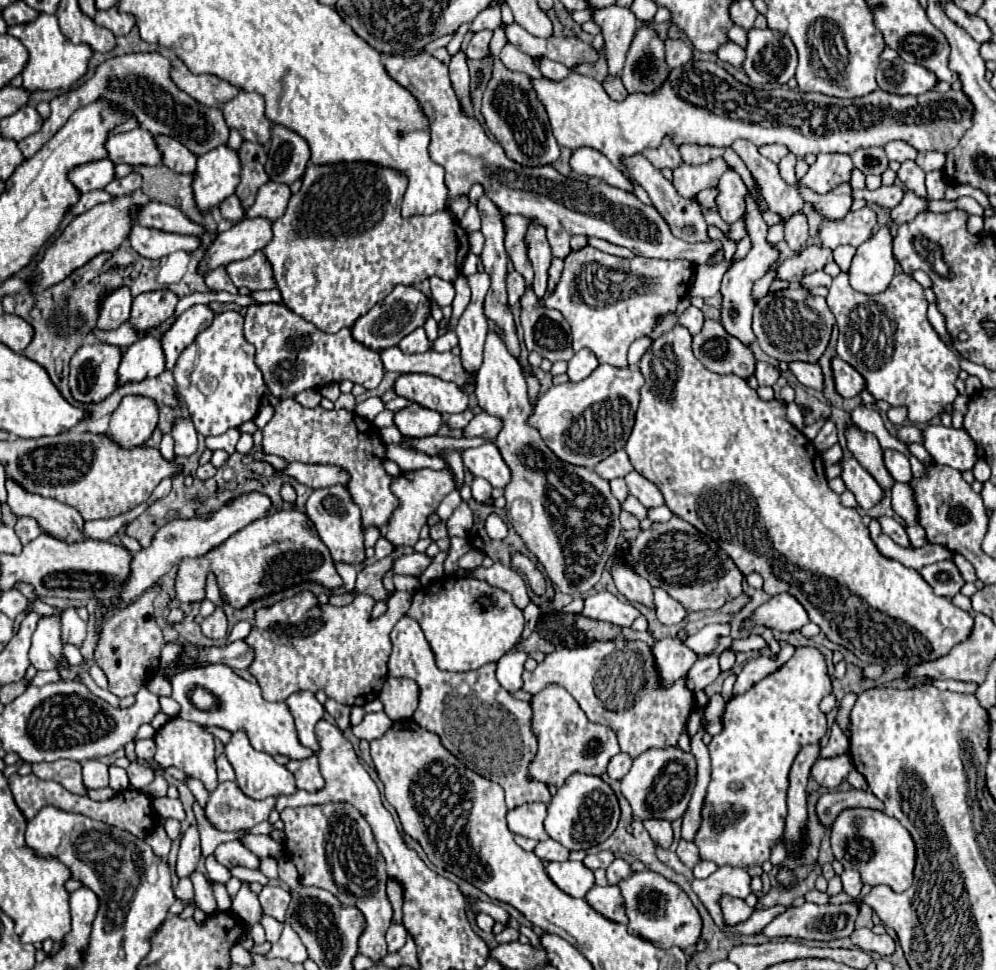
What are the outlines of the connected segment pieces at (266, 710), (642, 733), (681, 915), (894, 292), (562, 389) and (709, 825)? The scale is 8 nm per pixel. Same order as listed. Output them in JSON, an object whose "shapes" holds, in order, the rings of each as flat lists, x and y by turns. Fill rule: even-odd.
{"shapes":[[[209,664,209,666,189,666,183,670,177,670,171,676,171,688,173,688,173,698,181,704,179,716,191,722,197,722,201,726,219,726,229,732,245,730,251,746,255,750,267,752,267,754,285,754,295,760,303,760,311,756,313,752,305,746,299,744,293,716,285,702,267,702,261,696,261,688,257,682,247,682,241,676,237,676,229,666,225,664],[195,688,205,688,213,694,215,704,209,710,199,710,193,702,193,690]],[[615,638,607,642,591,642,583,648,561,648,545,656,533,672,523,672,523,690,537,694,545,686,563,686,581,706,591,722,607,724,621,738,621,750,637,758,649,748,675,746,693,708,693,694,685,688,685,680,677,680,671,688,659,686,651,648,645,642,629,642]],[[643,870,643,872,633,872,617,886,621,888,621,896,625,900,625,914,629,918,631,934,637,934,661,948,677,946,681,950,693,946,699,940,701,916,693,906,691,898,687,896,687,892,675,882,667,880,665,876,653,870]],[[849,272,833,278,827,304,837,318,837,356,849,362,867,382,867,390,891,406,907,406,911,422,929,422,955,396,959,356,949,348,927,320,927,298,923,286,911,274,895,274,881,294,857,294,849,286]],[[601,364,581,382,551,386,543,396,539,396,527,422,539,430,541,438,549,450,557,454,557,458,583,468,595,468,601,458,625,448,635,422,639,390,643,382,645,380,639,370]],[[803,646,803,648,797,648,793,658,789,662,785,662,781,668,777,668,773,674,769,674,767,678,759,680,753,688,749,688,745,694,739,694,739,696,733,696,727,706,725,706,725,714,723,714,723,734,717,734,713,736,711,744,709,744,709,754,711,754,711,782,709,782,709,788,707,788,707,796,705,796,705,806,703,806,703,824,697,832,697,838,695,838,695,844,699,846,699,856,703,860,713,860,717,866,739,866,739,868,747,868,751,864,757,864,761,866,765,860,769,860,769,854,771,854,771,846,783,836,785,832,785,790,789,790,789,766,793,764,793,758,797,756,797,752,805,746,805,744,813,744,813,742,819,742,823,736,825,736,825,730,827,730,827,718,825,714,821,712,819,708,819,702,833,692,833,686,831,686,831,676,827,672,827,662,825,662,825,656,817,650,817,648,811,648,811,646]]]}

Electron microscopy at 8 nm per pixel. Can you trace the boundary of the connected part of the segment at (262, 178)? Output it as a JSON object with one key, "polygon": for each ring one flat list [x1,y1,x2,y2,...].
{"polygon":[[243,142,243,146,239,148,237,154,241,160,241,182,235,190,235,194,239,196,243,206,249,208,255,202,259,186,269,182,269,178,263,170,267,154,265,154,263,146,257,142]]}

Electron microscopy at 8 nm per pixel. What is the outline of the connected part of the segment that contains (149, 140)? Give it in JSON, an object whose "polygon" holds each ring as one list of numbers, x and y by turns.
{"polygon":[[141,128,109,136,105,142,105,150,107,150,107,158,113,164,155,166,161,162,161,152,155,146,153,134]]}

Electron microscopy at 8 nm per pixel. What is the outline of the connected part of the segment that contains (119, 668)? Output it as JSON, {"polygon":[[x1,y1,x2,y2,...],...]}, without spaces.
{"polygon":[[149,590,135,604,127,606,125,610,119,610,113,618,103,624,95,642,93,662,97,662,97,666,101,666,101,670,105,672,109,680,109,692,119,698,135,696,143,686,149,684,149,680,157,672,159,652,165,640,153,616,153,598,155,590]]}

